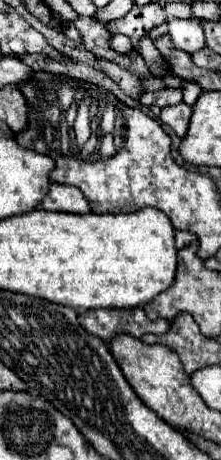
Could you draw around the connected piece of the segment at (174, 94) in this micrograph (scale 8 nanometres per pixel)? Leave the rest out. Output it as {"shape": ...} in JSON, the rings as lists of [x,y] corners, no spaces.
{"shape":[[[159,89],[155,91],[155,105],[157,107],[169,107],[169,105],[177,105],[183,101],[183,91],[181,89]]]}

